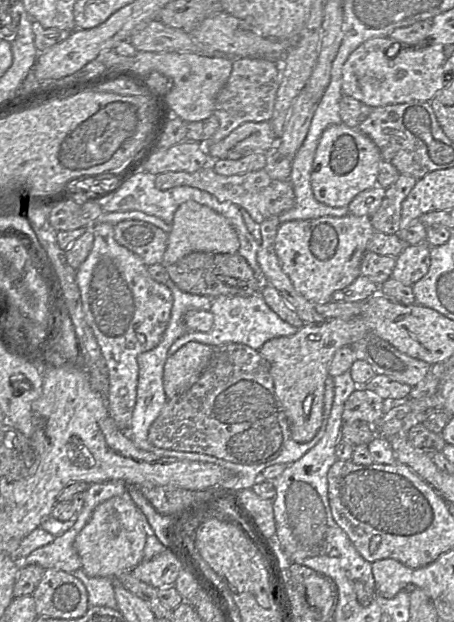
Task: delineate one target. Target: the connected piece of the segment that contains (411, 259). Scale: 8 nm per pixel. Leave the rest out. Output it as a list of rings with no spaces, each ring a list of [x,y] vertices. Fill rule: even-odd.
[[[426,242],[405,245],[403,251],[396,257],[391,278],[406,286],[415,284],[429,270],[430,248]]]

